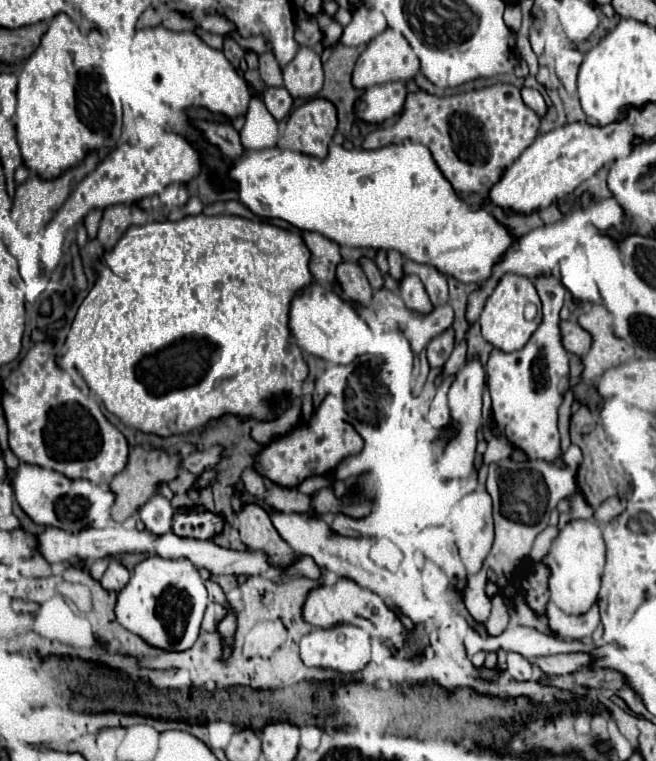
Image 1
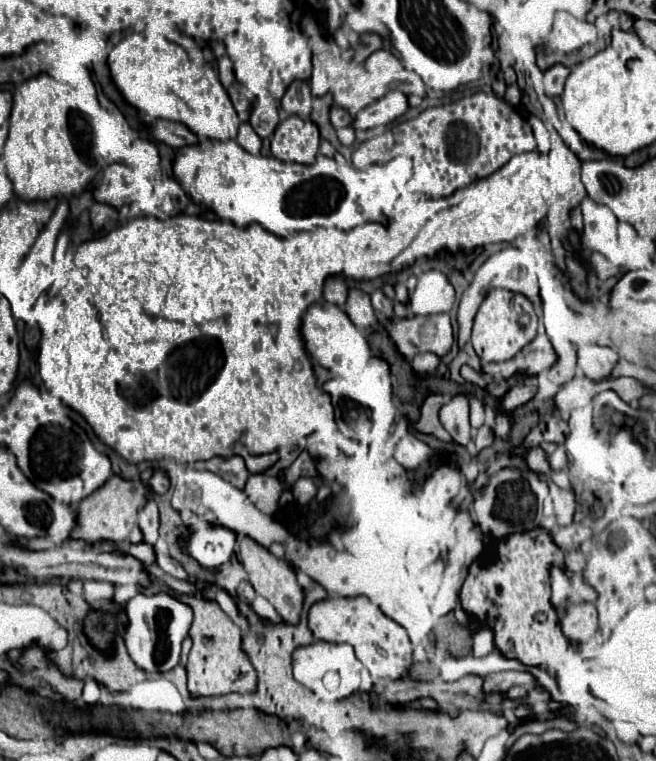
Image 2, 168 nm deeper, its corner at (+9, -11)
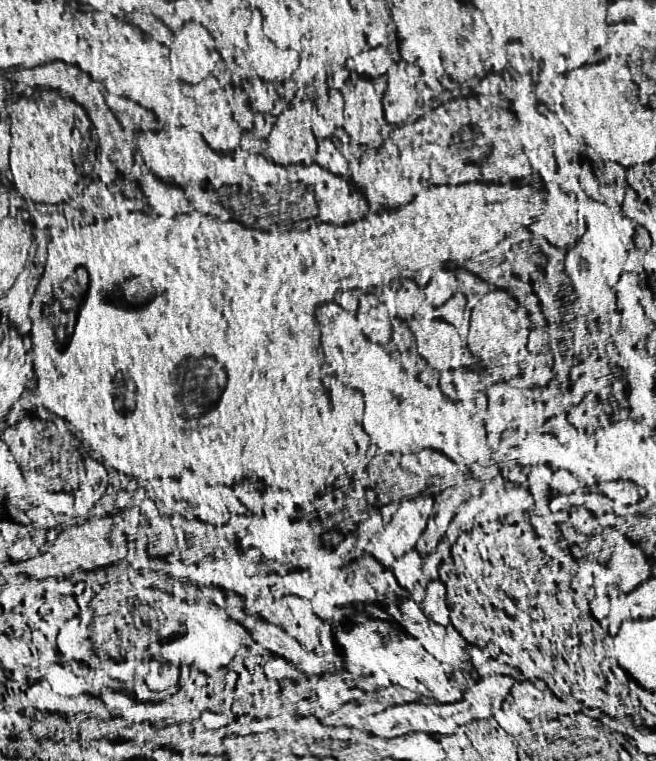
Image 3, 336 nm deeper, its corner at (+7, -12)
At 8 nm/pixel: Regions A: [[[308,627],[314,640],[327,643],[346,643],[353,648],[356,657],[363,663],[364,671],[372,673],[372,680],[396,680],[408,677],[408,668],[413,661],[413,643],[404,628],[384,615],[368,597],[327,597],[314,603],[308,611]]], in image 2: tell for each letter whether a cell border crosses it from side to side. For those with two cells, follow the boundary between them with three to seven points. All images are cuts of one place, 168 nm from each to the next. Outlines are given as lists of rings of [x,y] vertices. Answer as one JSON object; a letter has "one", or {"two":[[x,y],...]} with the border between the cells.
{"A":"one"}

